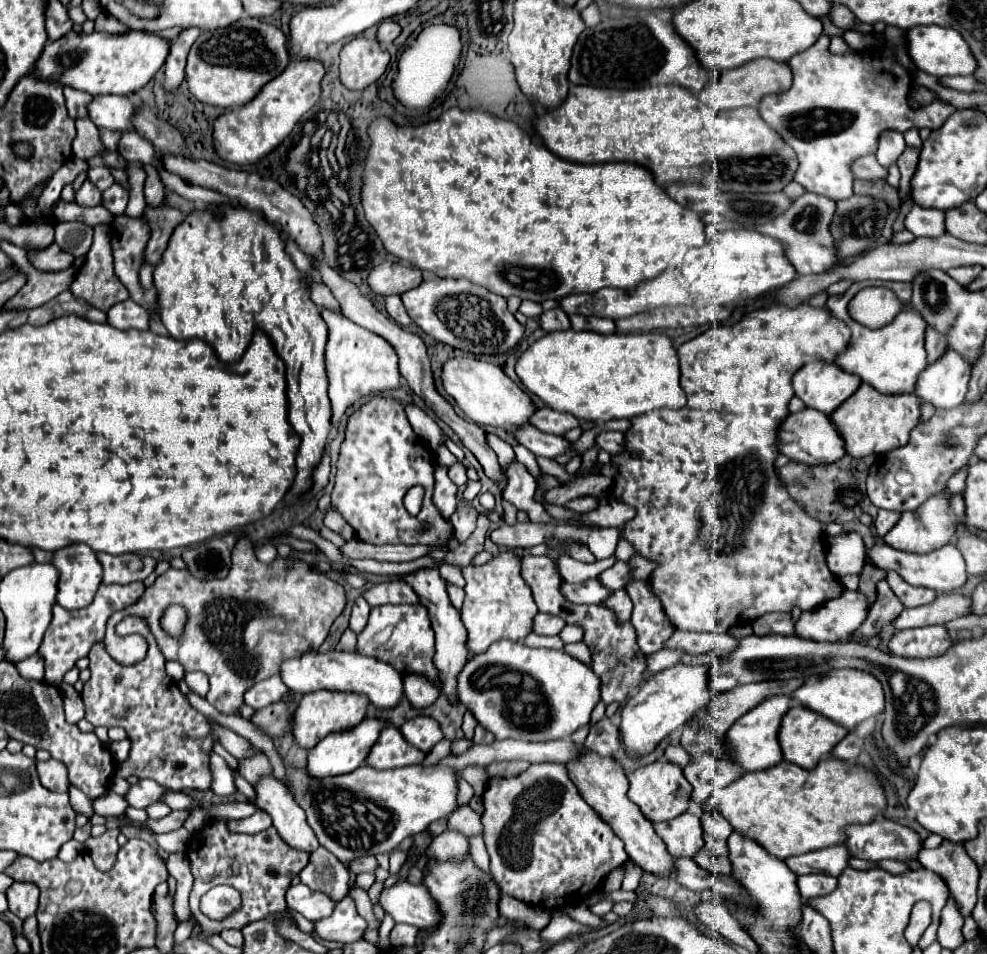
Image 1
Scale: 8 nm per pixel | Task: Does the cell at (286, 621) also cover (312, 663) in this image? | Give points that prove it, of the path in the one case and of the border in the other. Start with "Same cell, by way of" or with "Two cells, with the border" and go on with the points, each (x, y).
Two cells, with the border (280, 677), (282, 663), (285, 663), (288, 659), (300, 658), (302, 655), (308, 654), (309, 652), (318, 652)

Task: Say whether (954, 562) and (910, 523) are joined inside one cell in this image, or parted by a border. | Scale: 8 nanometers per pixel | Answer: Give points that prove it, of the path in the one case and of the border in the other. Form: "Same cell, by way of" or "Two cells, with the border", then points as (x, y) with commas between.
Two cells, with the border (882, 540), (891, 548), (913, 554), (926, 554), (934, 549), (941, 548), (942, 545), (955, 542)

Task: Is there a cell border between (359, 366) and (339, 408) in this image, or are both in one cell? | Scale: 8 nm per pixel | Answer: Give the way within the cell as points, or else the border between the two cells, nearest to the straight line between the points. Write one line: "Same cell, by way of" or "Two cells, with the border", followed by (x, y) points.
Same cell, by way of (340, 402)

